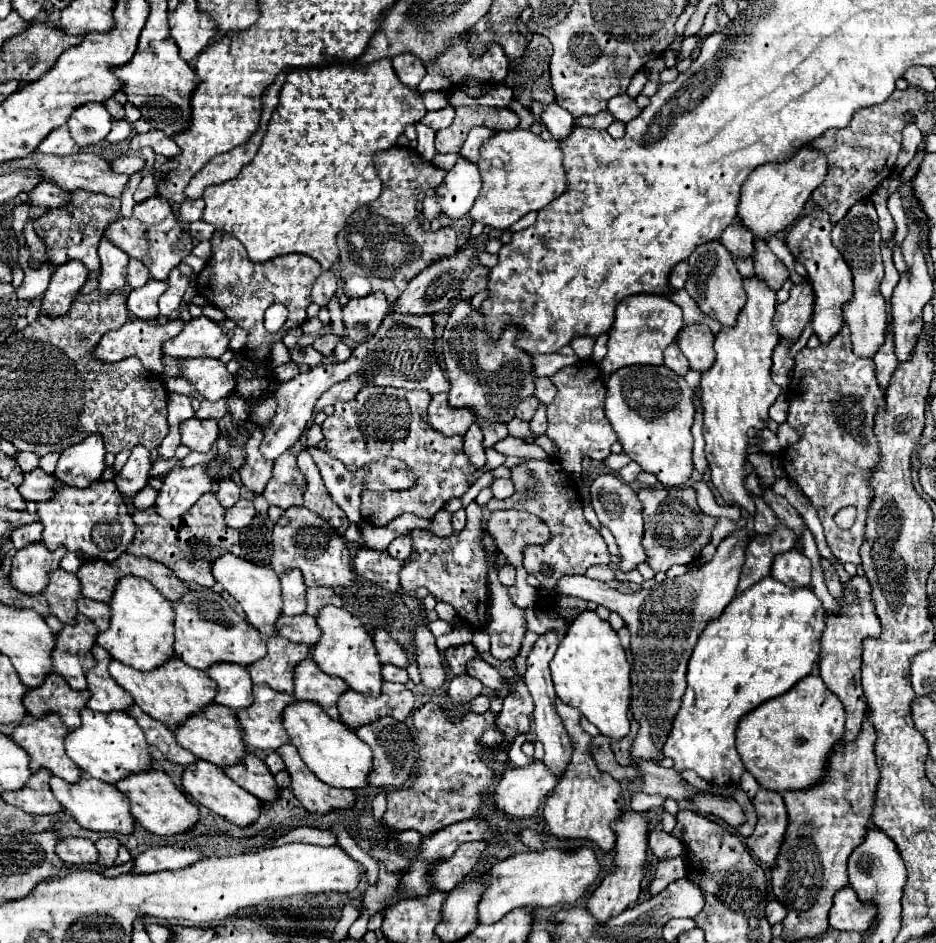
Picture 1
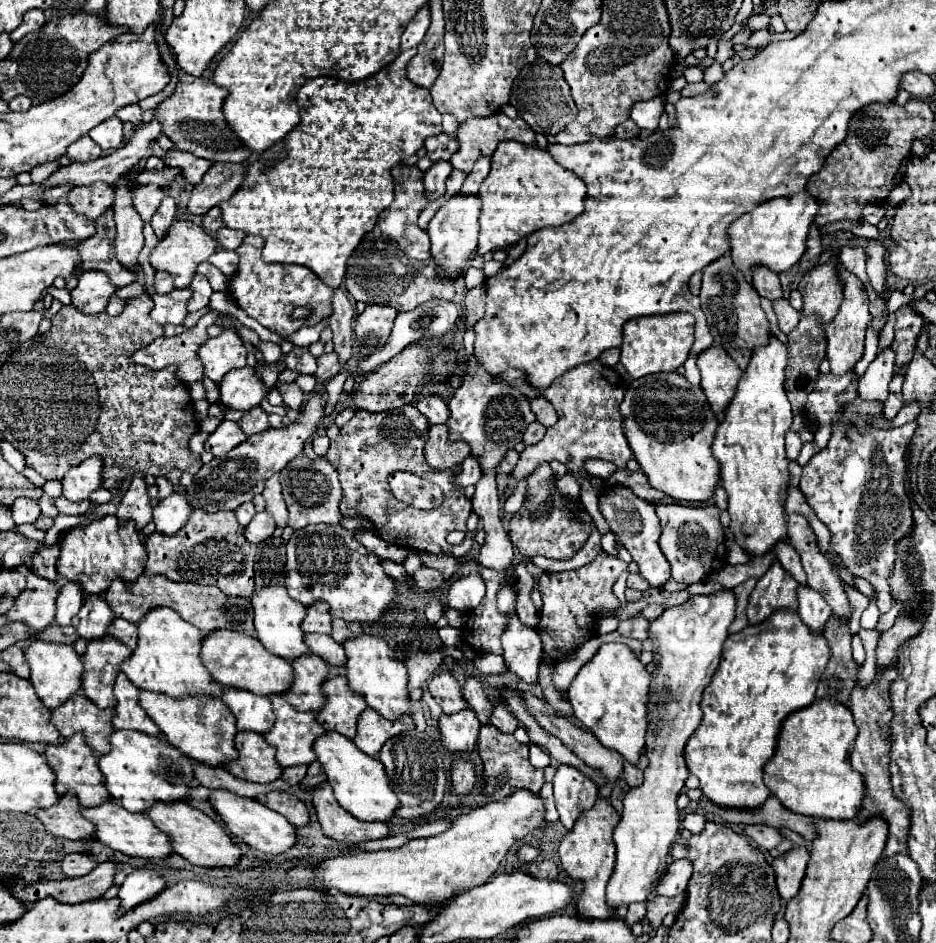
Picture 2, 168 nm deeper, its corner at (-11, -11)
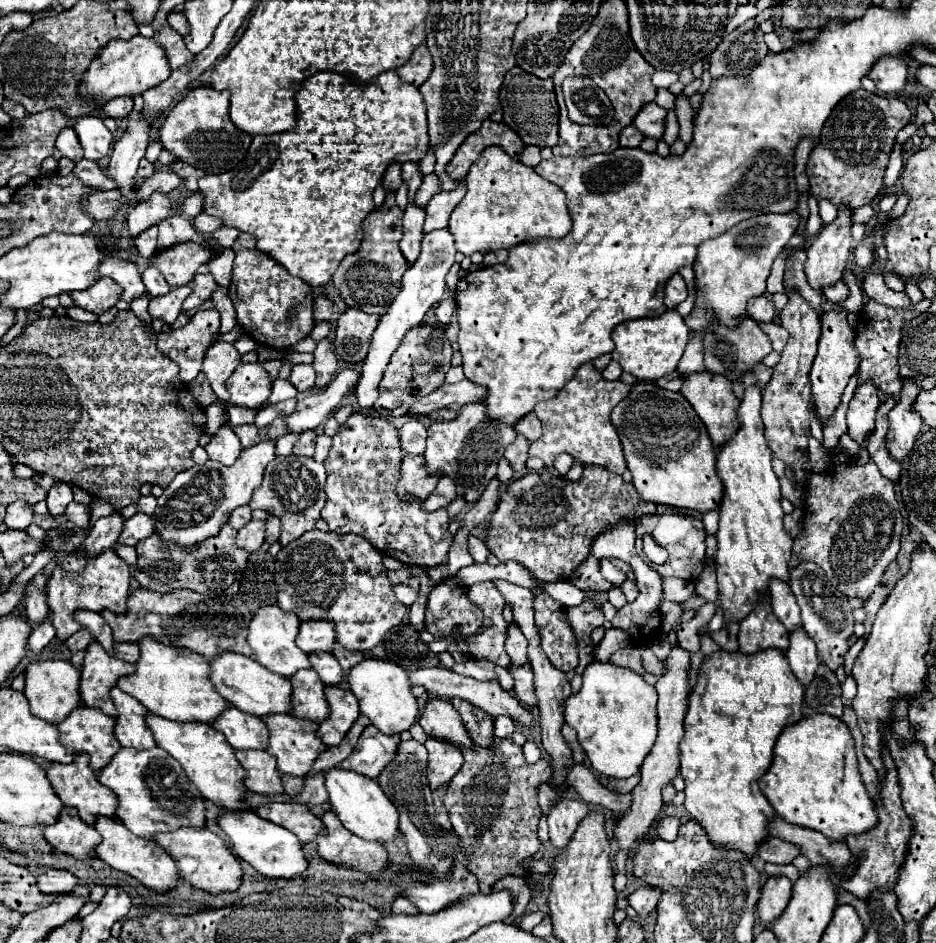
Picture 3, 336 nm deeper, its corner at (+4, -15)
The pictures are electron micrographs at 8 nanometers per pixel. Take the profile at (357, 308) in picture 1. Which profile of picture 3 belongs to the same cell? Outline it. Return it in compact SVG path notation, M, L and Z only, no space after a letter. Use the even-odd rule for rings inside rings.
M348 309L342 313L336 321L336 355L348 363L360 363L368 355L372 331L376 329L378 319L378 315L368 315L360 309Z

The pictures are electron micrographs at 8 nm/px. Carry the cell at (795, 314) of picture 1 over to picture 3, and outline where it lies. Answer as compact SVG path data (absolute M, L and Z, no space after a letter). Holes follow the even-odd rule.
M838 207L838 217L830 225L822 227L818 237L806 251L808 259L804 263L804 273L808 285L818 293L822 293L824 287L832 287L836 281L842 279L852 251L850 217L850 209Z

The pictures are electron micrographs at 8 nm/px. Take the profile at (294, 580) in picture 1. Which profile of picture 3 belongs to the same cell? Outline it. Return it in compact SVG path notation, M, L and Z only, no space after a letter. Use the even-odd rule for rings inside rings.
M326 619L302 621L300 623L300 631L298 631L298 637L296 637L296 645L304 653L332 651L332 643L334 641L336 641L336 637L334 637L334 631L332 631L332 623L328 623Z

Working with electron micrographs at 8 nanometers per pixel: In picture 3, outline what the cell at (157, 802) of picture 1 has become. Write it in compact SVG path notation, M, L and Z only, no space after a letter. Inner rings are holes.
M178 827L174 831L168 833L158 833L154 837L156 843L160 843L168 855L176 861L178 865L178 873L184 881L188 881L190 885L204 889L208 893L222 893L222 891L234 891L240 887L242 881L242 869L240 863L236 859L236 855L232 853L232 849L226 845L224 839L220 839L218 835L214 835L212 831L204 829L204 827Z

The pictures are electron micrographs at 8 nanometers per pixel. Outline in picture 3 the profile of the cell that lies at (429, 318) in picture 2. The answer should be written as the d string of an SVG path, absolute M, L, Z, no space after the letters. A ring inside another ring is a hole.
M348 367L348 369L342 369L328 387L306 393L298 401L296 411L288 419L284 419L290 431L300 433L300 431L322 427L328 415L340 407L340 399L350 389L354 389L358 381L360 381L360 369Z

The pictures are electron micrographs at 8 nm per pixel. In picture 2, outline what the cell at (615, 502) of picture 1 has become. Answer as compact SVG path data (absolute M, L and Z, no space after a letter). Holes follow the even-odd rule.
M617 487L617 489L607 489L599 497L599 509L601 509L603 517L607 519L611 531L617 535L617 539L623 541L623 545L631 553L633 561L639 565L639 573L649 581L651 587L663 587L671 577L671 569L657 545L657 539L661 535L661 525L655 515L653 505L639 499L631 489Z

